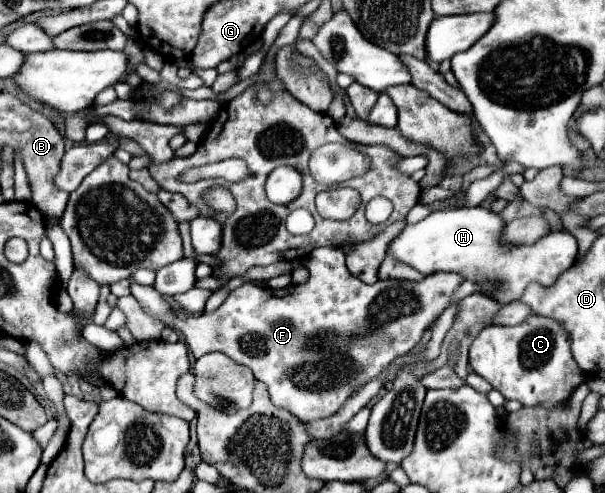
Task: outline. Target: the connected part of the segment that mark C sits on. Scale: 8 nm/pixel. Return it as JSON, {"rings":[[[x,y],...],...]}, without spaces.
{"rings":[[[529,317],[527,321],[523,321],[521,325],[515,327],[503,327],[503,325],[491,325],[485,327],[477,339],[473,341],[471,349],[469,349],[469,367],[481,375],[483,379],[487,379],[493,389],[497,389],[505,399],[515,399],[521,405],[545,405],[545,407],[553,407],[559,405],[563,401],[569,399],[569,395],[573,393],[573,389],[585,381],[583,371],[579,369],[577,361],[571,355],[571,341],[569,335],[565,333],[565,329],[559,327],[559,323],[555,319],[549,317]]]}

